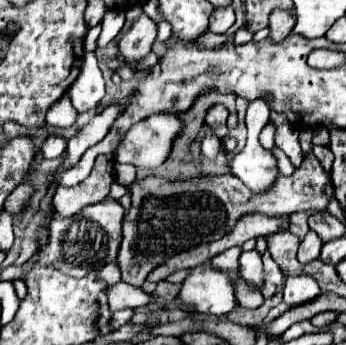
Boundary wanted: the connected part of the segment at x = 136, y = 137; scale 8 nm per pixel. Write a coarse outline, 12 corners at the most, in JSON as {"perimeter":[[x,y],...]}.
{"perimeter":[[175,113],[135,123],[117,163],[155,169],[183,133]]}

